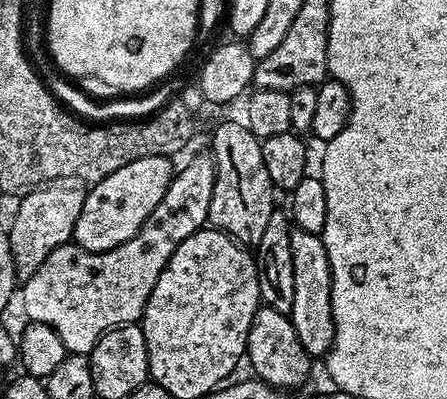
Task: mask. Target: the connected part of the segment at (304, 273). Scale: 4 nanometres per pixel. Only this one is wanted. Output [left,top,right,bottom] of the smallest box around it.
[290,228,334,359]

